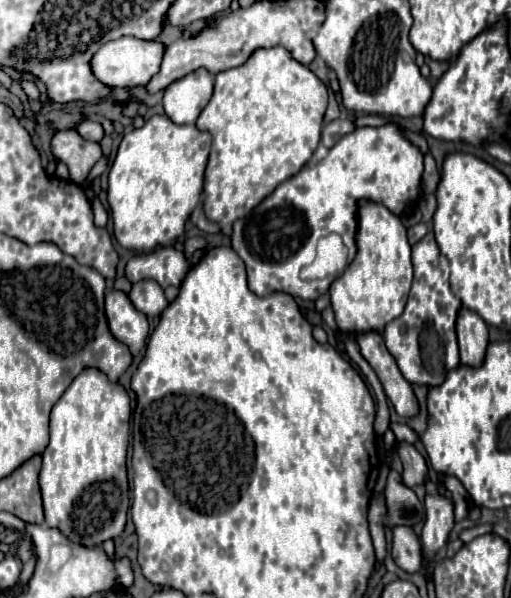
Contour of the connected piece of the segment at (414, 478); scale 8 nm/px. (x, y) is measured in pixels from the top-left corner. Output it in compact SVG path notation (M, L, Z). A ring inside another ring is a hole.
M401 443L397 453L399 453L401 463L403 463L403 483L407 487L425 485L425 481L429 477L429 469L427 469L425 457L409 443Z

